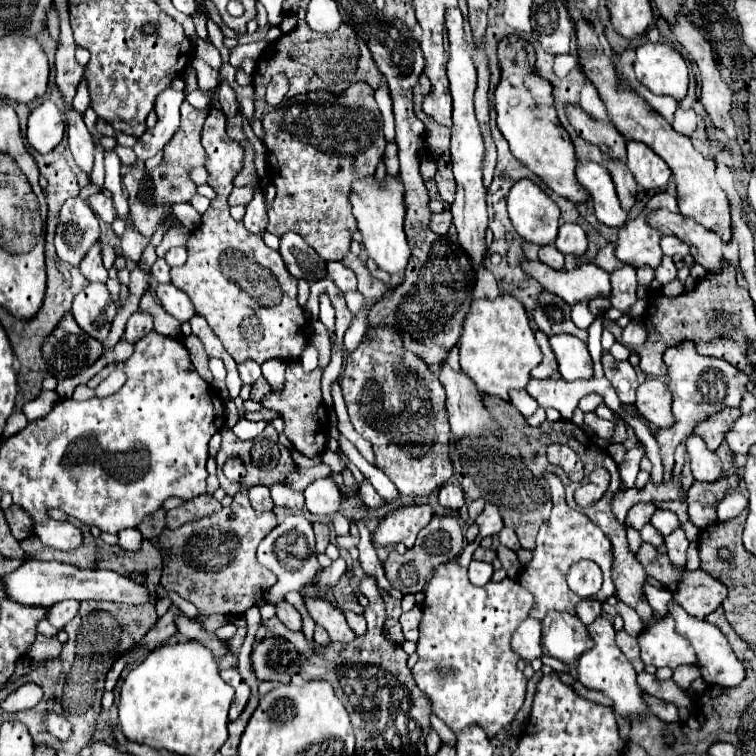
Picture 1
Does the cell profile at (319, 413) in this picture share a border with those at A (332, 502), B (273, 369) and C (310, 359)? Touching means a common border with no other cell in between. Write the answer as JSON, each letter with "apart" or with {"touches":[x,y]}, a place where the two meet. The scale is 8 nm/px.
{"A":"apart","B":{"touches":[285,379]},"C":{"touches":[303,370]}}

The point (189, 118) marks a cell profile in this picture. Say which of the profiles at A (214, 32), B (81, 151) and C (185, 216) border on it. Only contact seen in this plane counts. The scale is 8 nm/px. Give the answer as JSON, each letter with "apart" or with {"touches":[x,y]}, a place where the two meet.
{"A":"apart","B":"apart","C":{"touches":[177,202]}}

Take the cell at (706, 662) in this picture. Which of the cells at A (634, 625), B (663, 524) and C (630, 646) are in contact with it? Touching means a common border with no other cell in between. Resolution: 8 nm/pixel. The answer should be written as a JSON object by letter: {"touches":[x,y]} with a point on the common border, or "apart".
{"A":"apart","B":"apart","C":"apart"}

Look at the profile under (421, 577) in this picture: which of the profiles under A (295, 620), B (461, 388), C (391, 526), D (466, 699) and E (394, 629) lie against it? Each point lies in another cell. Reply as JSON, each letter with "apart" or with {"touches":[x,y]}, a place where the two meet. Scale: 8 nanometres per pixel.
{"A":"apart","B":"apart","C":{"touches":[419,532]},"D":{"touches":[433,570]},"E":"apart"}

